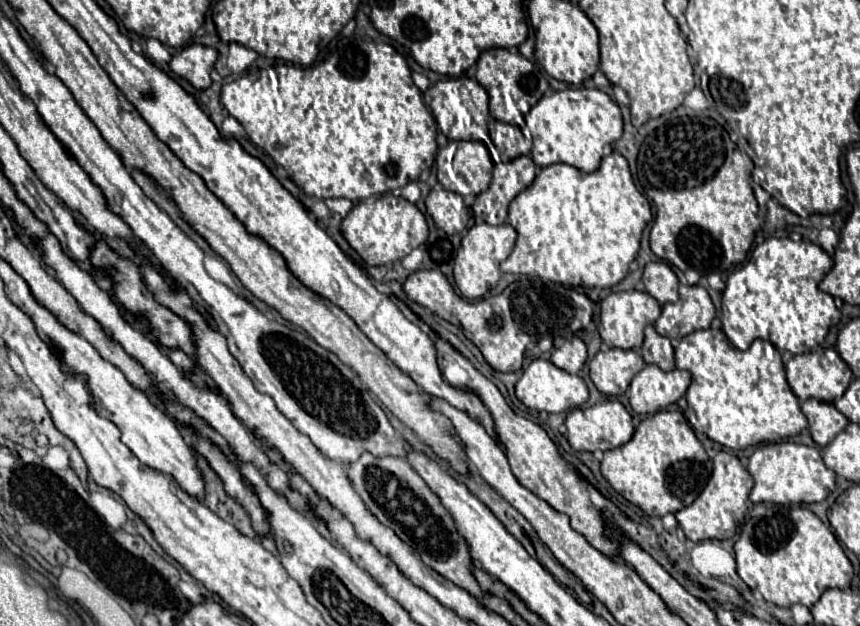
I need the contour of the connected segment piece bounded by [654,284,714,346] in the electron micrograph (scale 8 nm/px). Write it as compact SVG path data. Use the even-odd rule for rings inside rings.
M698 284L680 286L680 300L662 306L662 316L654 322L654 328L676 346L686 334L710 328L712 318L714 304L708 292Z

